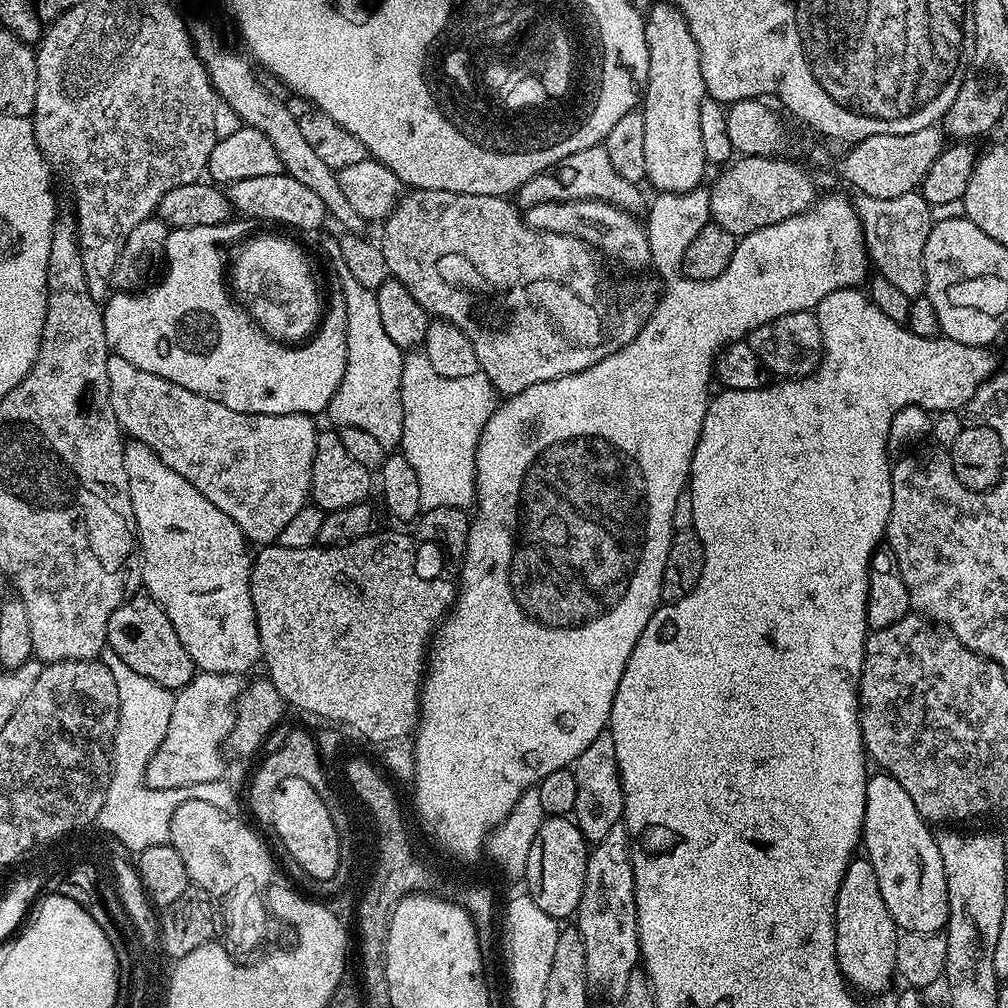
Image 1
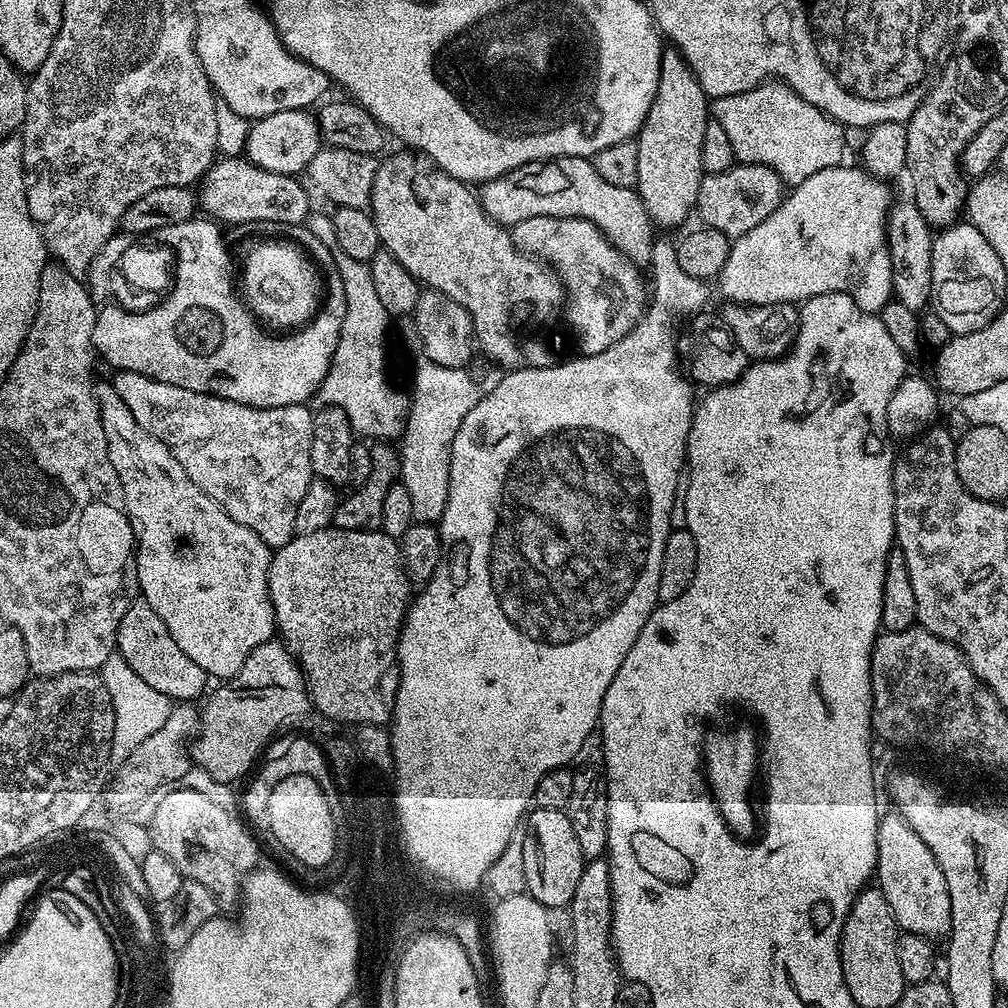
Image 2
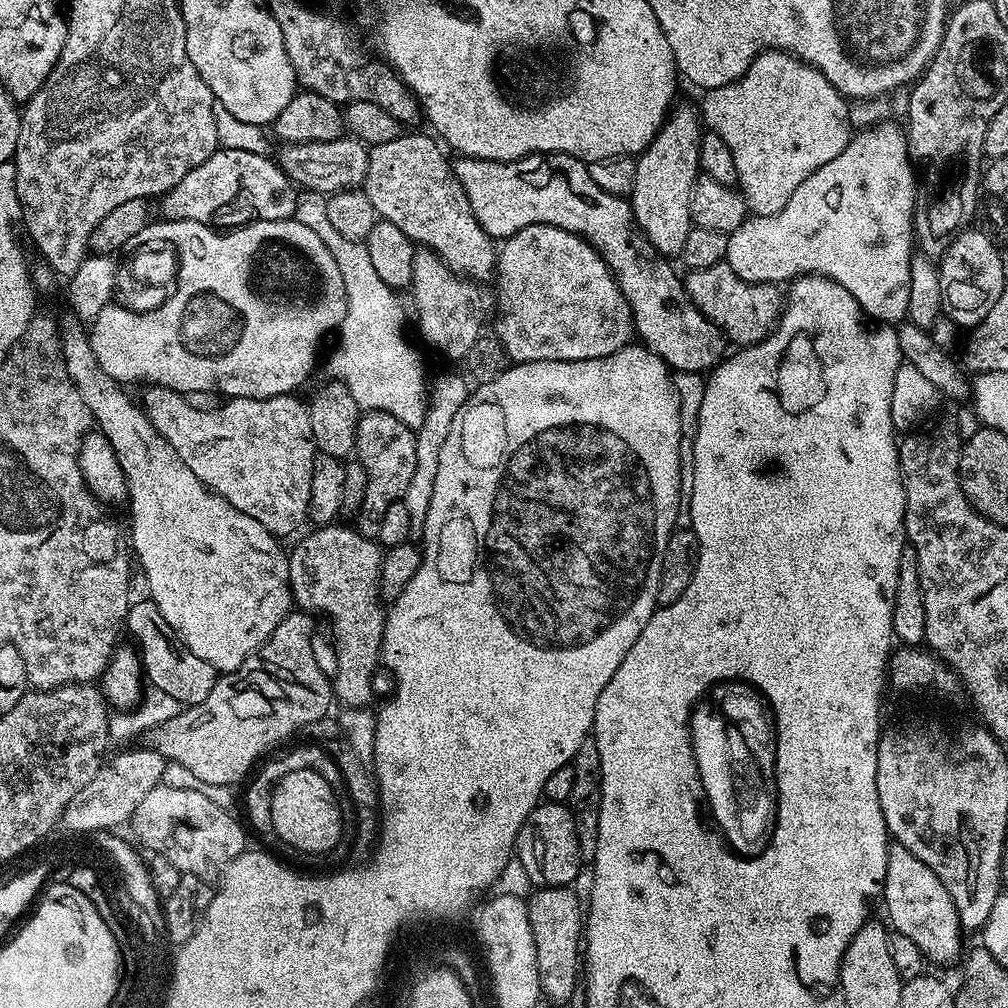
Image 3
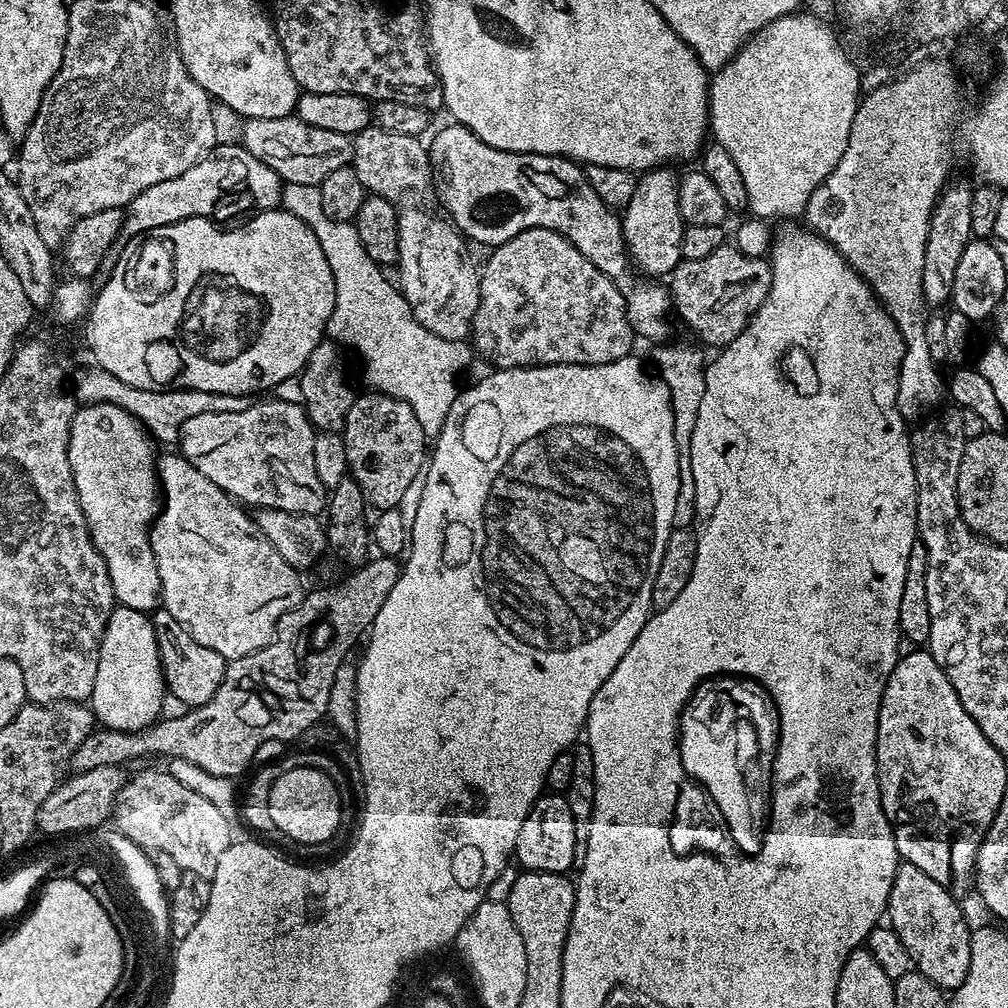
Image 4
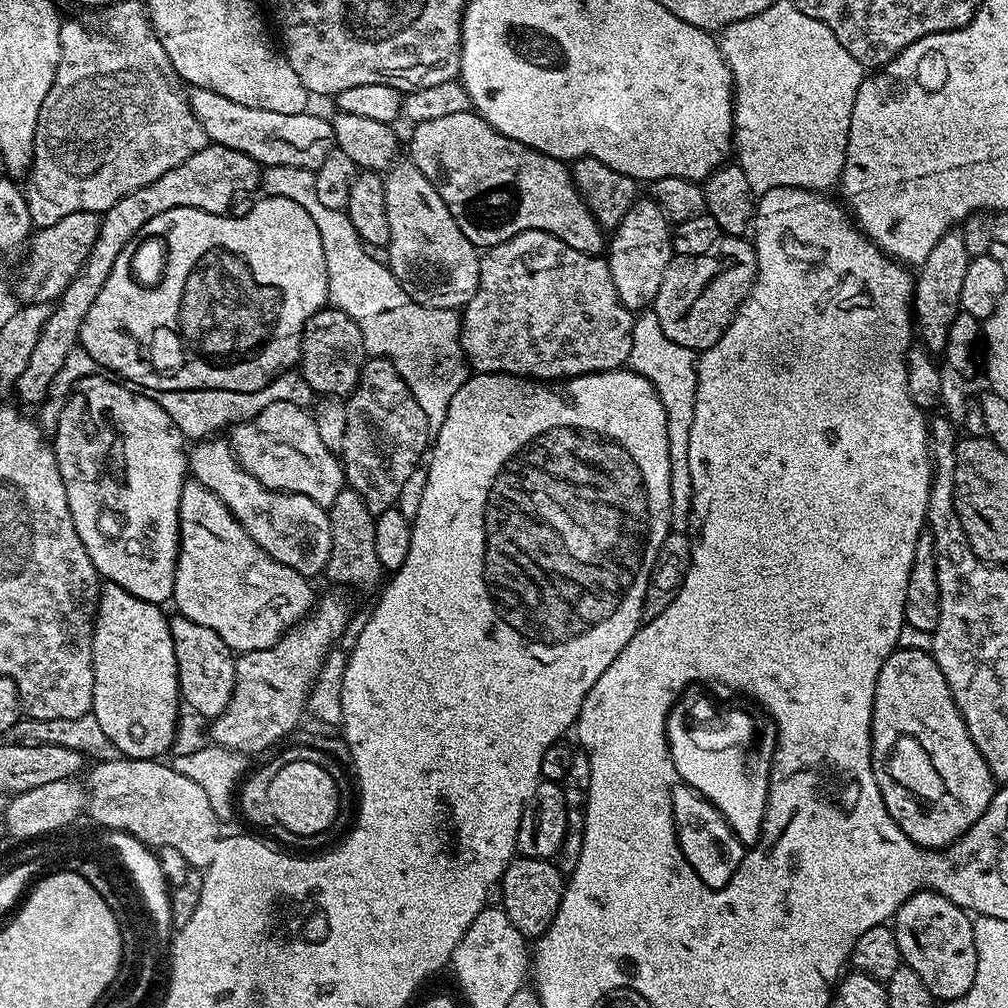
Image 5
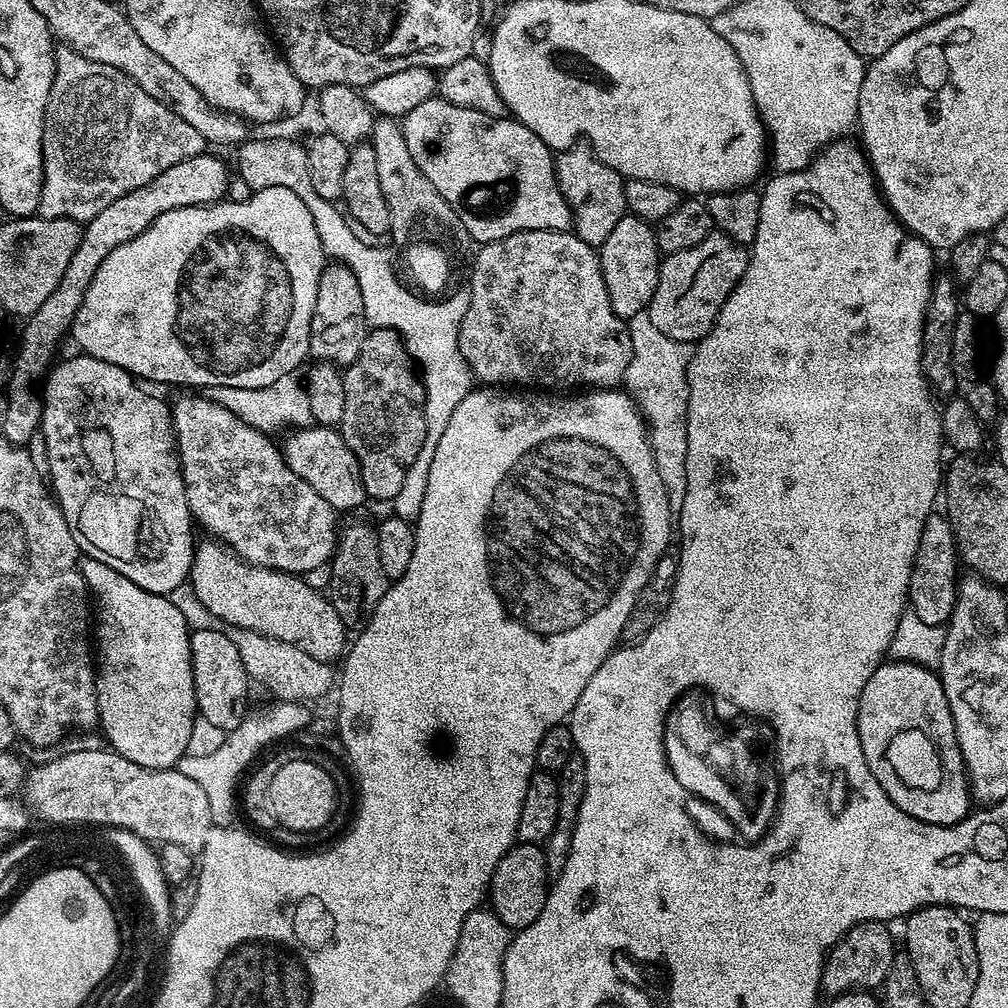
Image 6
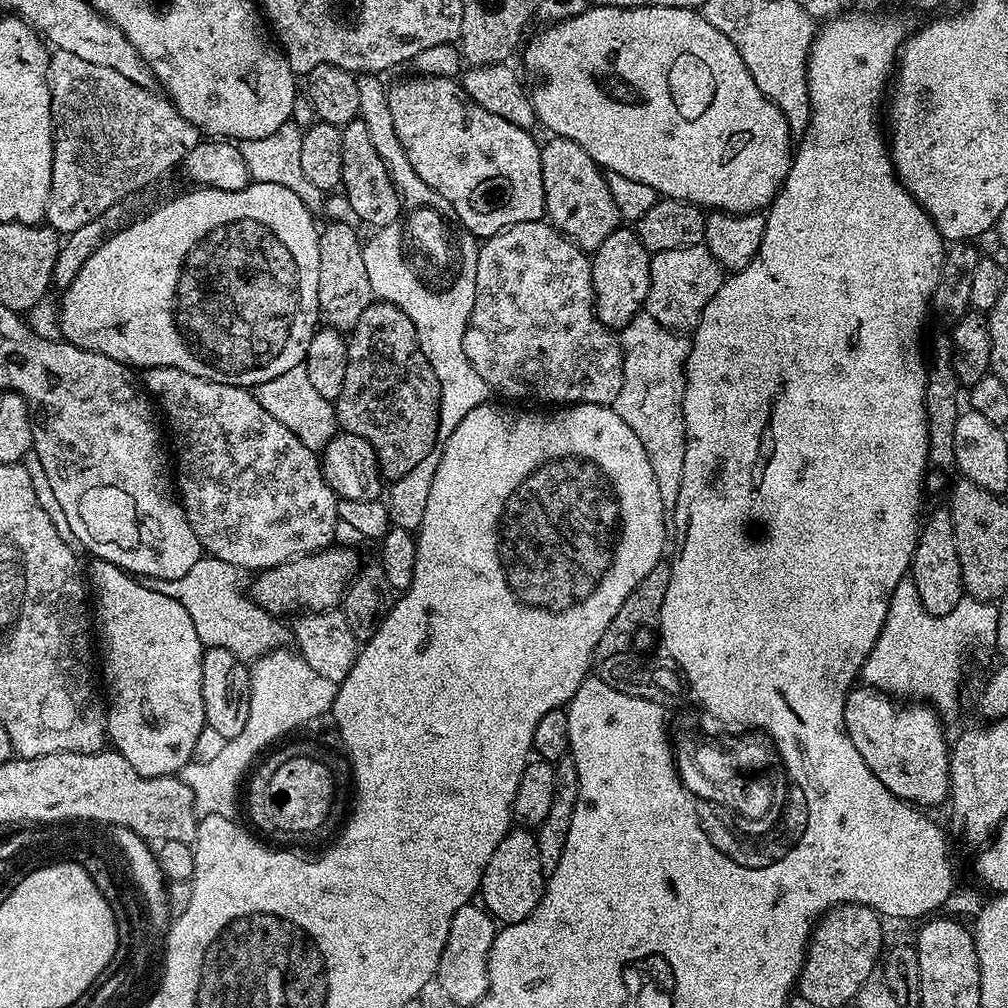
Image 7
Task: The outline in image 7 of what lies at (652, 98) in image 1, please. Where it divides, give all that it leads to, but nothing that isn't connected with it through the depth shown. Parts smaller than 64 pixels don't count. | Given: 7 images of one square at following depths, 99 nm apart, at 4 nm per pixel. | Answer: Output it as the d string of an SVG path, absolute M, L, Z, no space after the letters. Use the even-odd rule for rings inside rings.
M621 226L598 246L592 261L592 302L596 306L596 317L607 328L623 330L635 316L642 311L646 302L646 294L650 290L650 262L652 261L648 248L640 240L640 235L631 227Z

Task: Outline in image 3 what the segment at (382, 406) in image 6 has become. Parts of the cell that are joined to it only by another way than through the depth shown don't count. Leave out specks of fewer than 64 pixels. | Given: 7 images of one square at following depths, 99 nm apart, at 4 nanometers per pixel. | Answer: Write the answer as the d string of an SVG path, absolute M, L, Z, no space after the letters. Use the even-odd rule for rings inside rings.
M364 412L358 422L356 431L356 451L355 459L362 462L366 470L366 494L364 495L363 511L379 514L386 510L386 506L398 504L403 501L407 487L410 486L410 480L414 475L415 468L415 440L416 433L406 422L398 422L392 414L385 412Z

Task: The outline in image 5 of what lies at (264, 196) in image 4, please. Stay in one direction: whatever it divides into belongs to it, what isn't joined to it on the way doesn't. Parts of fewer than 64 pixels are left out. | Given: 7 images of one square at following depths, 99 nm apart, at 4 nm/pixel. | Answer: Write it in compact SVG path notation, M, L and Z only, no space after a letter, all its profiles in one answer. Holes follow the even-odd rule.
M209 142L198 154L186 158L174 170L166 170L158 182L150 182L150 186L142 186L142 190L134 190L134 194L126 194L126 198L118 198L110 210L100 216L98 238L94 238L94 246L78 274L66 286L60 299L52 304L52 313L42 326L42 334L38 334L38 343L30 354L30 362L26 362L26 370L22 370L22 378L18 378L14 395L21 400L21 405L39 409L48 399L50 382L62 370L62 362L80 343L82 322L86 322L86 313L94 306L94 298L106 286L106 278L110 278L110 270L114 270L114 262L118 254L131 244L134 237L140 235L142 226L150 222L150 218L158 218L166 210L175 208L197 208L217 214L229 211L234 198L240 192L255 193L260 188L262 168L246 154L238 154L238 150L230 150L230 146L218 146Z

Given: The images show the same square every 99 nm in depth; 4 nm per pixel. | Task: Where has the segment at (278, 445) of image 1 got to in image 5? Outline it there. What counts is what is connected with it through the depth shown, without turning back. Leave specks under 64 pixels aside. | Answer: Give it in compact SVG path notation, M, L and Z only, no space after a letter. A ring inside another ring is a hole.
M274 402L254 418L231 425L231 432L233 449L249 474L258 478L262 486L276 492L297 492L318 502L325 510L346 487L341 457L322 442L316 417L308 408L294 406L294 402Z

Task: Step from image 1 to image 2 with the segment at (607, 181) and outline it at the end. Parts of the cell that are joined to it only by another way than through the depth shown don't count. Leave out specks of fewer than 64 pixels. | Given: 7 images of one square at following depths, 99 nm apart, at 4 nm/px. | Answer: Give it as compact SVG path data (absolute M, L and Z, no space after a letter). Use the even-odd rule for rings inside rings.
M556 156L553 160L529 162L504 176L486 181L478 195L486 214L505 226L543 216L582 218L597 224L604 231L604 237L630 263L637 266L652 263L654 225L642 198L635 188L606 182L587 156Z

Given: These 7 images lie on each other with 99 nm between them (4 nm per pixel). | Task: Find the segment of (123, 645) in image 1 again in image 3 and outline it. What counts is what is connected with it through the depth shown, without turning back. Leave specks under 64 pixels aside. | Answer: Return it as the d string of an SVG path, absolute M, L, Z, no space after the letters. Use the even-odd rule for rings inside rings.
M143 598L129 603L126 632L129 632L136 641L135 647L140 654L140 667L147 683L153 688L163 690L174 698L178 698L181 706L197 704L214 690L218 673L210 662L202 662L198 654L190 654L190 650L170 630L166 618L162 618L162 610L150 598Z

